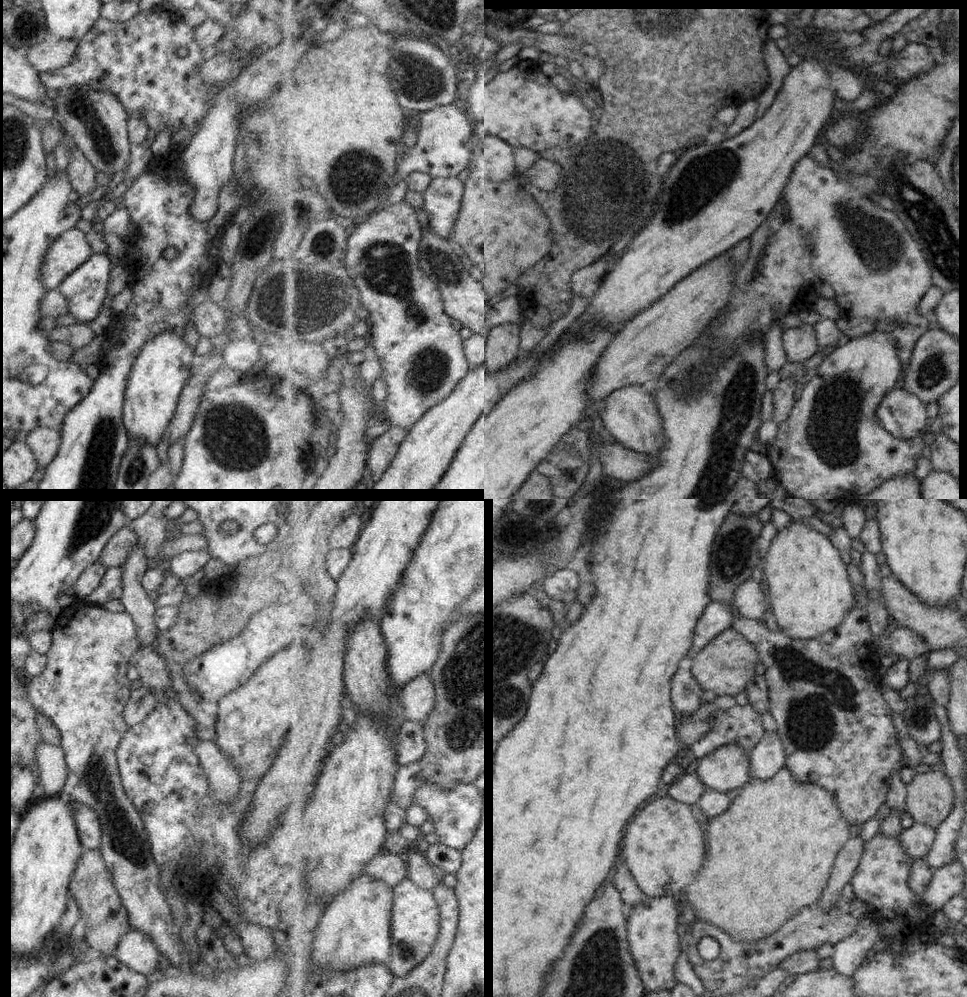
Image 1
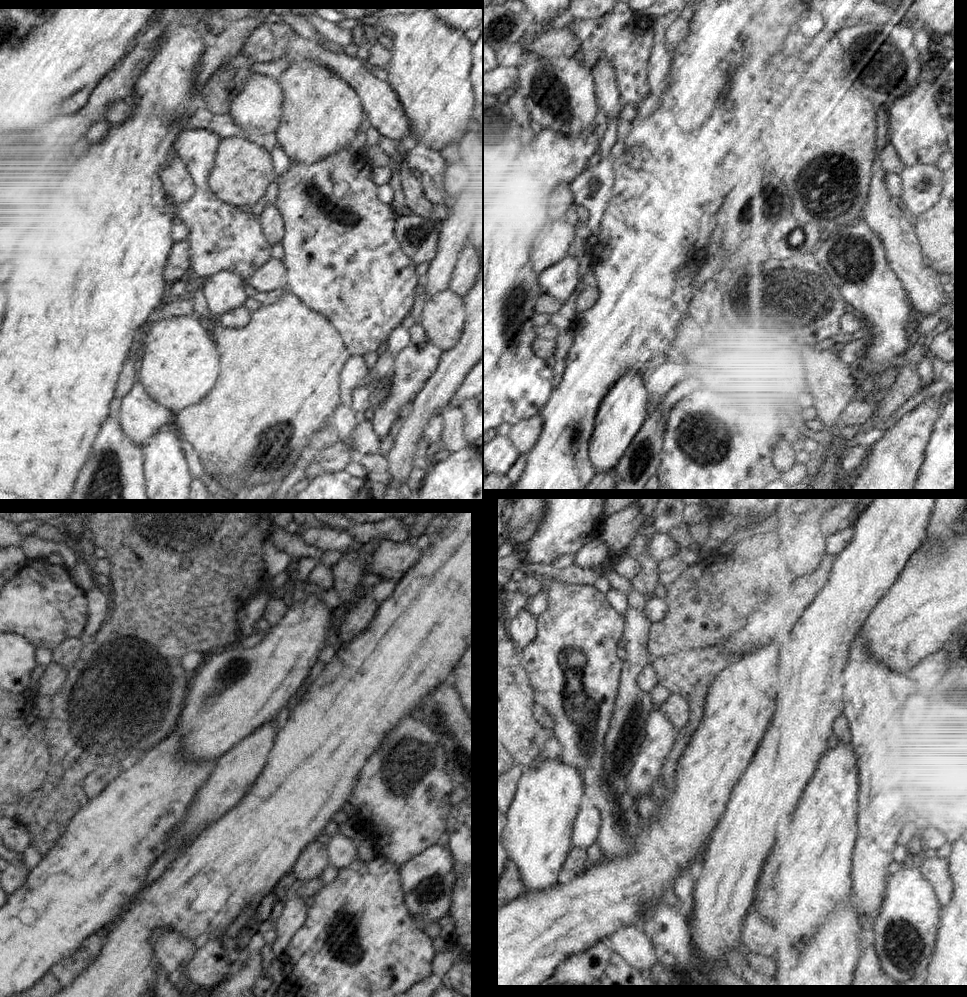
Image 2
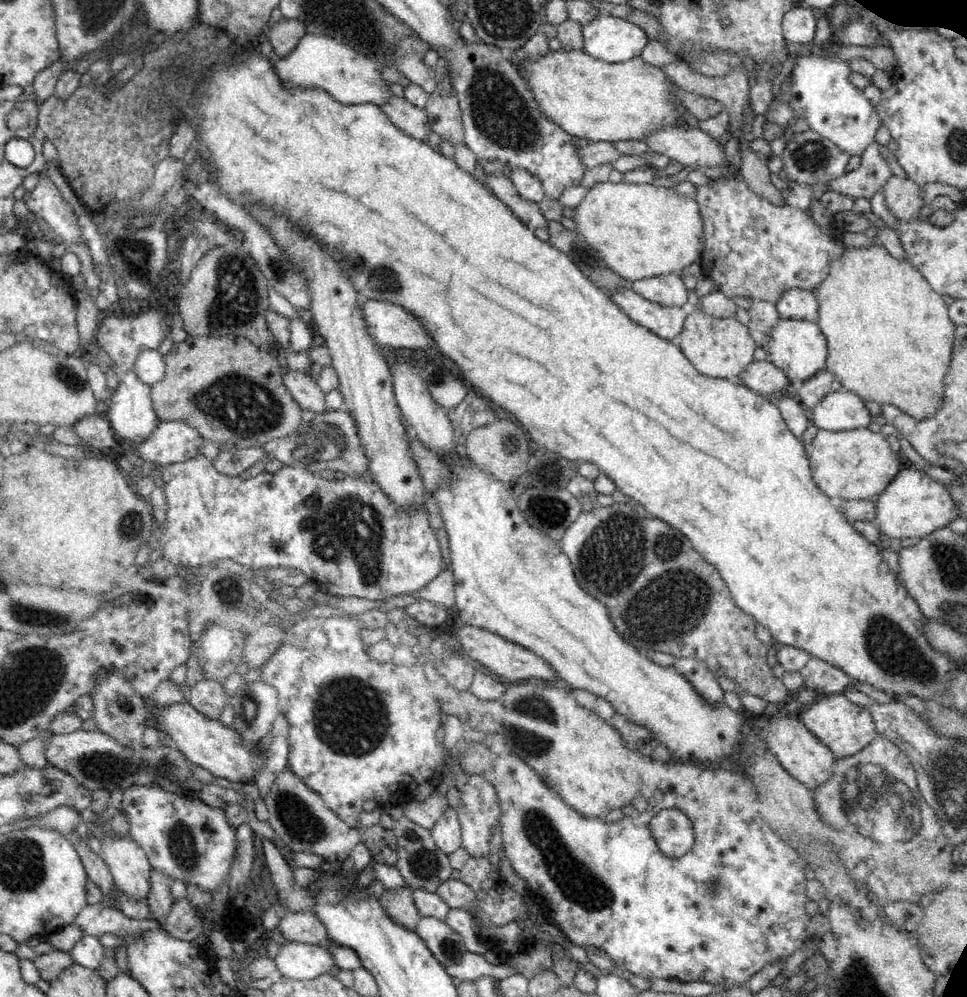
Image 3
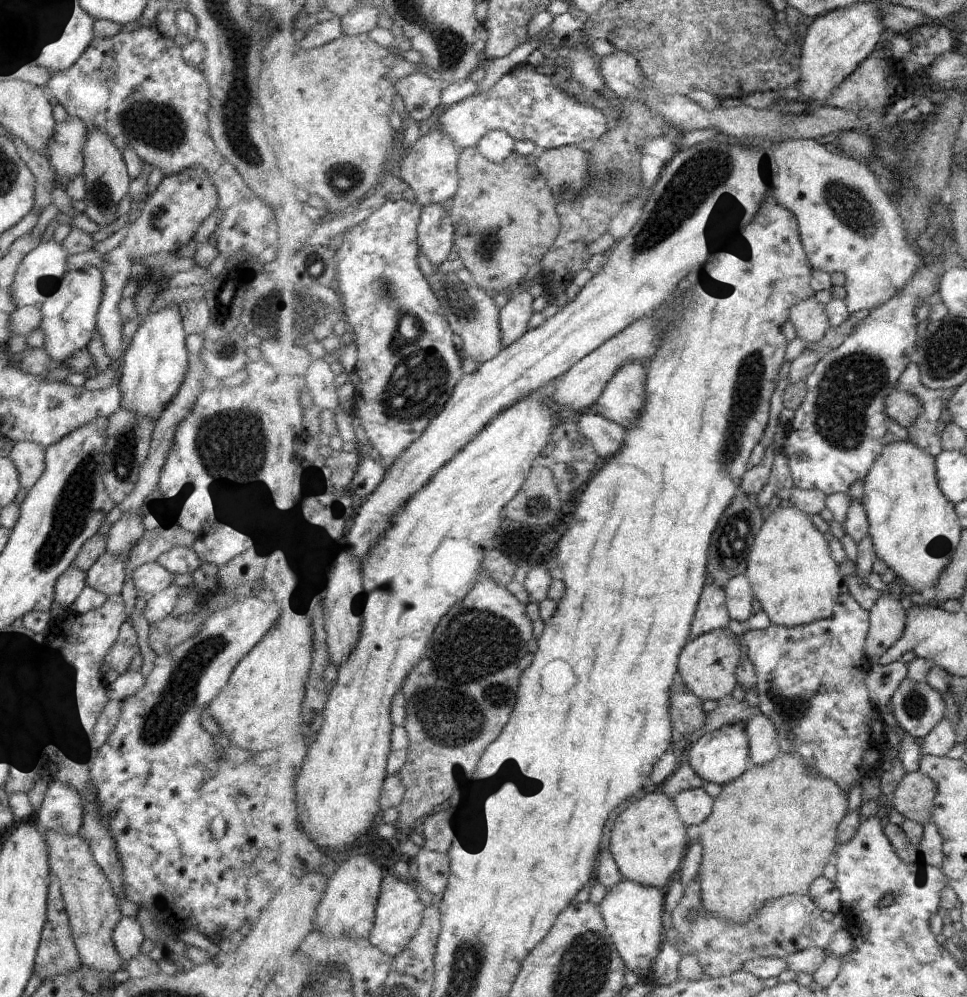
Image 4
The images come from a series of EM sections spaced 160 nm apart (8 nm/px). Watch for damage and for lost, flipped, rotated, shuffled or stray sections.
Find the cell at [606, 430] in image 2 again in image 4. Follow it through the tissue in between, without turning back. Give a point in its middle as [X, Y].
[156, 361]

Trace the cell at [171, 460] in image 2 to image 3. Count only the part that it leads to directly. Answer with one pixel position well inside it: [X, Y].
[915, 504]

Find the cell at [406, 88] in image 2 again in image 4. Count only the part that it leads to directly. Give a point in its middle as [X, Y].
[916, 530]

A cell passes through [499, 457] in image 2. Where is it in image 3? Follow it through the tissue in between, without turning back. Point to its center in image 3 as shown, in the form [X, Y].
[298, 961]

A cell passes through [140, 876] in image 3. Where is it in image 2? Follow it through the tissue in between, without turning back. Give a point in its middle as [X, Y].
[552, 243]

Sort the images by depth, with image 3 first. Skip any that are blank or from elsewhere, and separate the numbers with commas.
3, 4, 1, 2

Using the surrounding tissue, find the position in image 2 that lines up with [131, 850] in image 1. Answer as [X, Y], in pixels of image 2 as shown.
[619, 835]

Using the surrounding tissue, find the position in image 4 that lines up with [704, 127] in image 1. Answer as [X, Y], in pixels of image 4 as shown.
[712, 118]

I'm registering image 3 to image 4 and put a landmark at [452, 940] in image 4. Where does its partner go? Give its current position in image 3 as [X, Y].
[888, 677]

